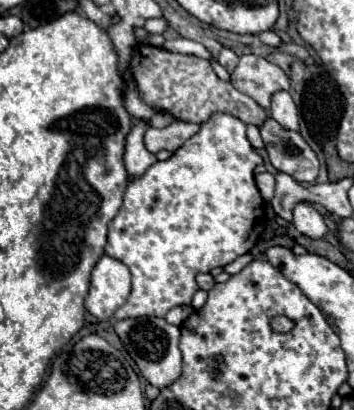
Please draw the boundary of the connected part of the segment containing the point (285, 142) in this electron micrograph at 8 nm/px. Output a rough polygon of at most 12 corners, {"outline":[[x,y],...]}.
{"outline":[[261,126],[269,160],[297,182],[315,182],[319,158],[299,132]]}

